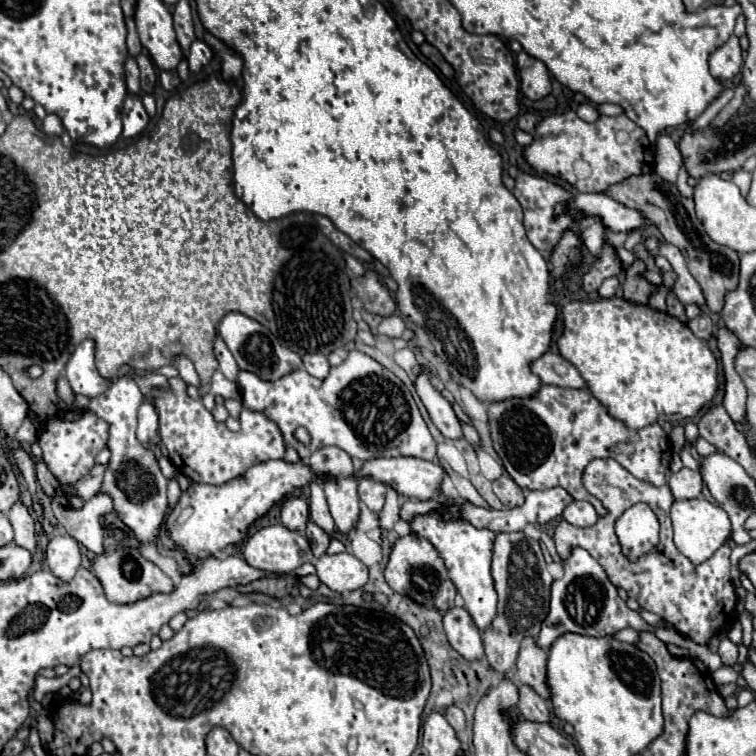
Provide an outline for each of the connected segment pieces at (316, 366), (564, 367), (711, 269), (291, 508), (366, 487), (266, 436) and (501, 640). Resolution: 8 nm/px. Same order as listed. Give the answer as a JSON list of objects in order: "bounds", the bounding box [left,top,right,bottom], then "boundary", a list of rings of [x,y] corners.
[{"bounds":[303,354,329,378],"boundary":[[[305,354],[303,366],[315,378],[325,378],[329,374],[329,362],[323,354]]]},{"bounds":[531,352,585,388],"boundary":[[[545,352],[537,360],[533,360],[531,372],[539,376],[543,384],[553,384],[561,388],[585,388],[585,382],[577,368],[563,356],[553,352]]]},{"bounds":[607,172,739,312],"boundary":[[[649,172],[649,174],[643,174],[643,176],[633,176],[633,180],[625,180],[625,184],[615,184],[613,188],[609,188],[607,194],[613,200],[621,202],[623,206],[633,208],[639,214],[643,214],[645,220],[653,222],[661,230],[661,234],[667,238],[669,244],[675,244],[685,254],[689,272],[693,274],[693,278],[703,288],[709,310],[719,312],[723,308],[725,292],[733,290],[737,286],[739,254],[735,250],[727,248],[727,246],[715,244],[707,236],[703,224],[695,216],[693,198],[683,198],[675,184],[665,182],[655,172]]]},{"bounds":[281,496,309,530],"boundary":[[[299,496],[285,498],[281,504],[281,520],[289,530],[295,530],[295,528],[303,530],[309,520],[309,504],[305,502],[305,498],[299,498]]]},{"bounds":[359,476,387,512],"boundary":[[[363,476],[359,480],[359,498],[371,512],[381,512],[385,504],[385,492],[387,492],[387,486],[383,482],[377,482],[369,476]]]},{"bounds":[155,378,285,486],"boundary":[[[181,378],[169,380],[169,390],[155,390],[155,406],[159,410],[159,436],[161,444],[167,448],[173,466],[193,482],[221,486],[229,480],[245,474],[251,466],[283,458],[285,442],[283,436],[267,416],[243,408],[241,430],[231,432],[223,422],[215,422],[211,412],[193,400],[185,392],[187,384]]]},{"bounds":[483,532,553,678],"boundary":[[[501,532],[495,538],[493,550],[493,580],[499,594],[497,618],[483,632],[485,656],[491,668],[501,672],[505,678],[513,678],[515,674],[515,658],[519,652],[519,644],[525,636],[537,636],[541,624],[549,612],[549,596],[553,578],[547,572],[547,562],[541,552],[539,540],[527,538],[523,532]]]}]

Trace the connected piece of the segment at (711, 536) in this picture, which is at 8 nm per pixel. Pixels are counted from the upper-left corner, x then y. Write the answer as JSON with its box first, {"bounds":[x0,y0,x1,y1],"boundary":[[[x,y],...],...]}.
{"bounds":[671,496,731,564],"boundary":[[[703,496],[691,498],[691,500],[675,500],[671,506],[671,522],[673,522],[673,532],[675,532],[675,546],[693,564],[701,564],[709,556],[713,556],[713,552],[721,544],[725,544],[727,536],[731,534],[731,522],[729,522],[727,512],[717,504],[711,504]]]}

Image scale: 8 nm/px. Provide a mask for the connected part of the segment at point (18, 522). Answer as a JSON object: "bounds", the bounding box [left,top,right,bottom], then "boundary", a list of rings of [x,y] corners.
{"bounds":[9,504,37,554],"boundary":[[[15,504],[9,512],[9,520],[15,530],[15,544],[29,550],[31,554],[37,548],[37,532],[35,532],[35,520],[29,514],[29,510],[21,504]]]}

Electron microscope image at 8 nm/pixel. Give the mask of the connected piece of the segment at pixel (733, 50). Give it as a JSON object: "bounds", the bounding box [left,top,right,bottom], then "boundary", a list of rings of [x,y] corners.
{"bounds":[709,36,743,80],"boundary":[[[731,36],[723,46],[709,54],[709,70],[717,80],[733,80],[741,72],[743,52],[739,38]]]}

